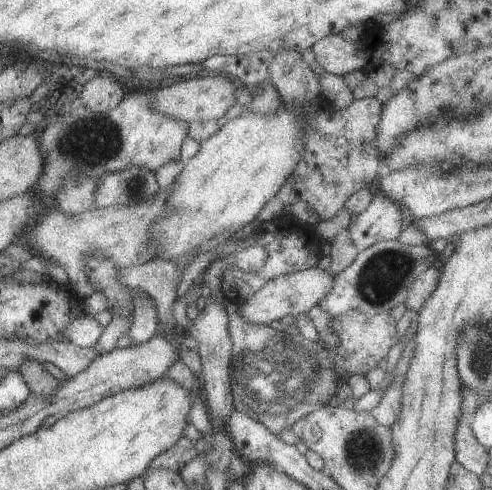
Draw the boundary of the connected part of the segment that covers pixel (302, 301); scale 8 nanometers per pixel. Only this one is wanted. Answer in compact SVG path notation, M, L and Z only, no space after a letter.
M309 267L292 273L276 276L267 281L256 293L239 304L242 317L256 325L268 325L272 320L280 320L286 314L297 316L307 313L312 307L320 303L333 286L337 273L317 267Z

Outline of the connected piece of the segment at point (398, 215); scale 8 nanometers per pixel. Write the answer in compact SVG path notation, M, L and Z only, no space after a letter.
M375 191L369 206L347 226L349 238L359 251L374 242L395 239L403 228L402 210L387 195Z

